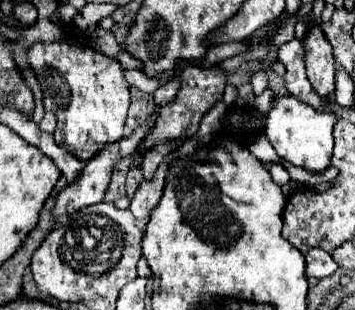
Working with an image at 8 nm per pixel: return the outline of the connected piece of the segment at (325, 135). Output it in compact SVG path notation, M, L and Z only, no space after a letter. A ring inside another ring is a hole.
M294 96L276 98L274 108L266 116L266 130L270 144L278 152L278 156L294 166L300 166L308 172L324 172L332 160L332 128L336 124L336 116L318 112L308 104L302 104Z

